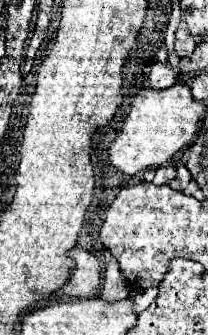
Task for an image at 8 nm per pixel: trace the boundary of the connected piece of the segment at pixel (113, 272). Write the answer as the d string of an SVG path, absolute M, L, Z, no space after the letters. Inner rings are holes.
M109 261L107 269L105 269L105 277L103 277L103 285L101 285L101 293L99 297L103 301L117 301L129 295L129 285L123 279L117 261Z

